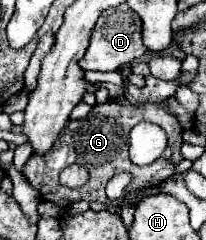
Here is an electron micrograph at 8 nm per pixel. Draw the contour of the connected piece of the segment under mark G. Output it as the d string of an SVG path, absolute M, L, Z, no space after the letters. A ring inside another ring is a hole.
M167 99L157 101L157 103L147 101L147 103L139 103L139 105L103 103L103 105L93 107L87 117L77 119L77 121L69 121L69 125L65 125L65 129L61 131L57 145L53 145L53 149L49 153L45 153L45 157L33 157L31 155L25 169L23 169L23 175L25 175L27 183L33 189L37 189L45 201L51 201L53 205L57 205L61 209L65 209L71 203L81 201L81 199L85 199L89 203L97 201L97 203L107 205L109 199L105 195L105 185L117 173L129 173L133 177L131 183L125 187L125 195L137 187L155 187L161 181L165 181L167 177L171 177L175 173L175 163L181 159L181 153L179 153L179 147L183 143L181 133L183 133L183 129L179 125L179 119L173 113L169 113L169 109L167 109ZM141 121L149 121L149 123L159 125L167 133L167 139L169 139L165 153L147 167L139 167L139 165L131 163L131 159L127 155L127 147L129 147L127 135ZM71 163L85 165L89 169L89 175L91 175L89 181L79 189L67 189L67 187L59 185L61 169L71 165Z

